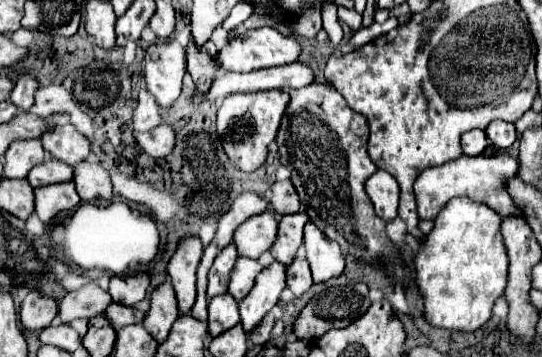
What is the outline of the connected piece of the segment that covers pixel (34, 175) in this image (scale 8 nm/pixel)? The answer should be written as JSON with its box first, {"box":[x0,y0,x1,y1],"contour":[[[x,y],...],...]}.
{"box":[28,157,72,187],"contour":[[[54,157],[42,161],[42,165],[36,165],[28,173],[28,181],[32,187],[42,187],[50,183],[64,183],[72,179],[70,165],[62,165],[62,161],[54,161]]]}

